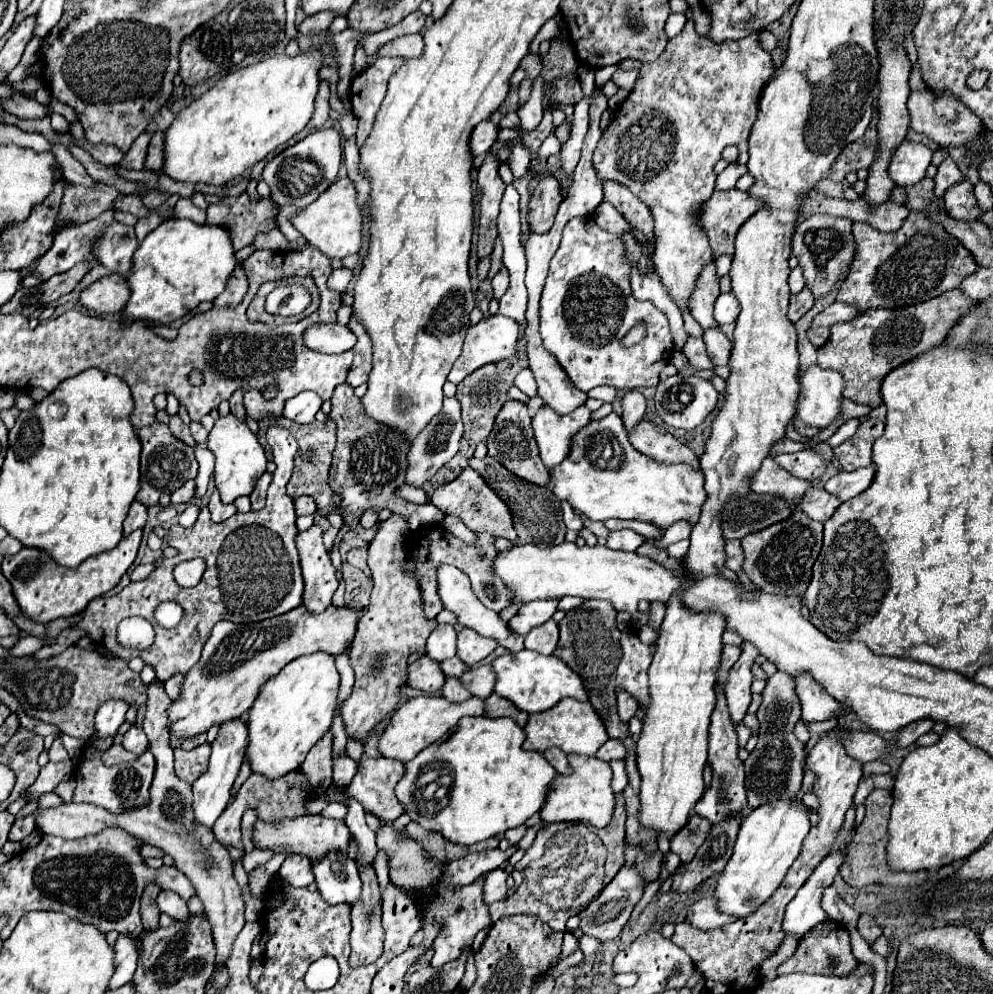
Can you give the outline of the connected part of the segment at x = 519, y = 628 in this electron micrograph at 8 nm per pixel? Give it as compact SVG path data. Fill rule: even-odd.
M555 599L555 601L531 601L531 605L523 605L519 609L519 613L509 621L511 631L517 635L527 635L533 627L537 627L553 617L553 613L557 611L557 603L559 603L559 599Z

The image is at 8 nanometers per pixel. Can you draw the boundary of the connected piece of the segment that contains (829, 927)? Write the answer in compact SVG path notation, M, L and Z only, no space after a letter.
M819 923L815 925L811 931L807 931L801 941L799 947L793 955L793 971L795 973L819 973L819 975L849 975L857 969L859 961L853 957L851 953L851 945L849 945L849 931L845 925L841 923Z

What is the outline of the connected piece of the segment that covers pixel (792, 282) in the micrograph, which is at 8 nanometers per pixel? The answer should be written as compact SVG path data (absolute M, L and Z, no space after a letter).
M795 267L789 275L789 287L791 287L791 293L801 293L803 287L805 287L805 279L803 279L803 273L801 273L801 267Z

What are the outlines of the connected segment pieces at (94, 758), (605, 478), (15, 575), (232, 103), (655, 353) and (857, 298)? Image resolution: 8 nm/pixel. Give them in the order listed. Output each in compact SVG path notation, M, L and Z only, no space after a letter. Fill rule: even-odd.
M96 733L89 737L89 741L83 747L83 761L77 765L77 769L73 773L73 777L77 781L77 787L73 791L73 801L75 803L95 803L95 805L103 807L105 811L119 815L119 813L135 811L135 809L141 809L143 805L147 805L149 787L151 787L153 773L155 773L155 759L149 751L145 751L137 761L107 767L101 757L103 757L105 749L111 747L113 743L112 737L100 739Z
M609 413L601 421L591 421L585 429L581 429L573 437L571 445L571 457L563 461L563 465L557 465L551 471L551 485L553 493L561 501L569 501L575 511L581 515L593 519L593 521L607 521L611 517L615 519L635 519L635 521L647 521L653 523L659 529L667 529L677 521L687 521L695 525L701 515L701 505L707 501L705 489L703 489L703 471L693 469L691 465L659 465L655 459L649 459L647 455L639 453L633 445L629 445L627 431L623 427L623 421L619 415Z
M133 531L131 537L121 539L115 549L89 557L77 569L65 569L57 563L47 561L47 553L41 553L39 549L21 549L15 555L3 557L1 571L13 587L13 597L21 607L21 613L31 621L49 623L59 617L71 617L75 613L81 613L89 605L89 601L113 589L119 583L121 575L135 561L139 543L141 531Z
M301 51L297 57L275 55L265 61L253 63L249 67L237 69L223 79L219 79L209 91L205 91L197 101L185 107L169 125L163 139L163 169L161 173L173 181L183 183L205 183L223 187L235 177L243 175L267 153L277 149L281 143L289 141L299 133L313 115L313 101L317 95L319 69L323 61L317 51Z
M575 217L563 229L561 245L551 259L549 275L545 281L545 289L541 295L541 339L543 347L559 361L569 379L577 389L587 393L599 385L611 385L615 389L637 389L637 387L655 387L659 383L661 369L669 363L673 353L673 341L669 333L667 317L655 309L651 301L637 301L631 295L629 287L631 279L631 263L625 259L623 241L617 235L603 231L593 217ZM639 321L647 323L647 335L639 345L625 347L621 339L627 331Z
M909 213L903 227L895 233L879 233L867 223L853 223L853 237L857 241L857 255L847 279L841 283L837 301L857 305L861 311L933 299L957 289L967 275L977 271L971 253L923 213Z

